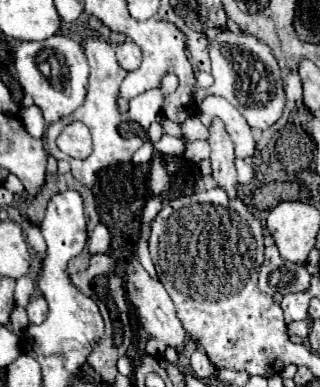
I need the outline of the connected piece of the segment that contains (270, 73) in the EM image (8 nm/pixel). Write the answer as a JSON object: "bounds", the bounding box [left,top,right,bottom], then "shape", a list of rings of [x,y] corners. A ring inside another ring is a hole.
{"bounds":[196,28,286,132],"shape":[[[210,28],[208,36],[208,52],[212,60],[212,76],[214,86],[200,88],[196,92],[196,104],[204,100],[204,96],[222,96],[228,100],[240,114],[248,120],[250,128],[256,132],[266,130],[272,126],[284,112],[286,96],[284,96],[284,82],[278,60],[268,44],[264,44],[258,36],[246,30],[232,30],[232,28]]]}

